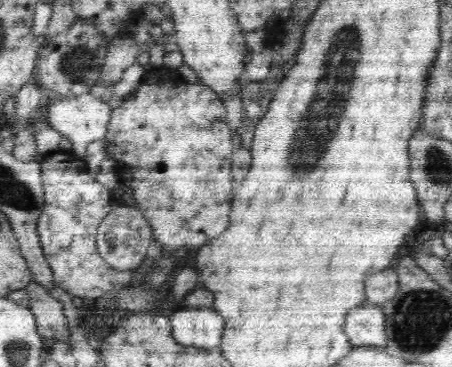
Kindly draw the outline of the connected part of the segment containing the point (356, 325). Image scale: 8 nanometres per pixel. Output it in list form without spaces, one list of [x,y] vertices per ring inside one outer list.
[[[369,302],[349,311],[345,321],[345,333],[353,347],[386,345],[385,314],[383,313],[384,309],[381,306]]]

